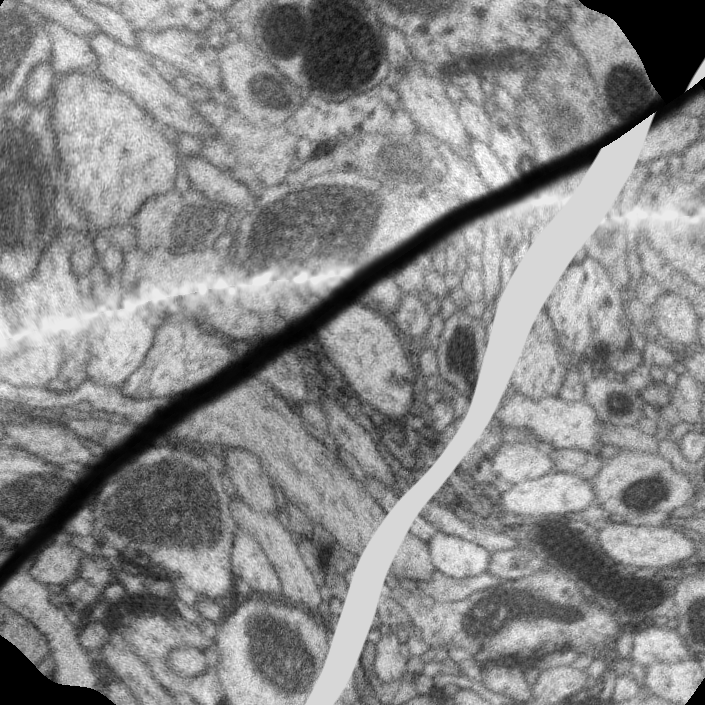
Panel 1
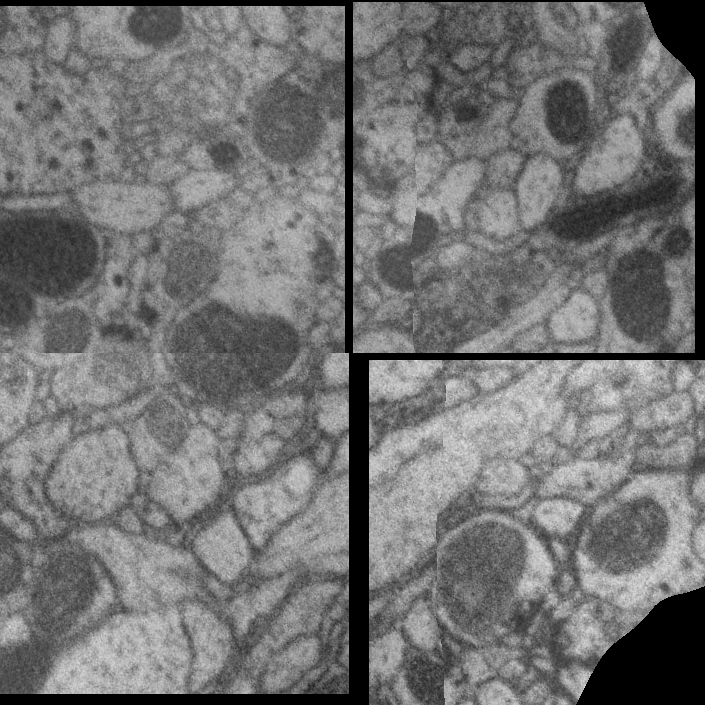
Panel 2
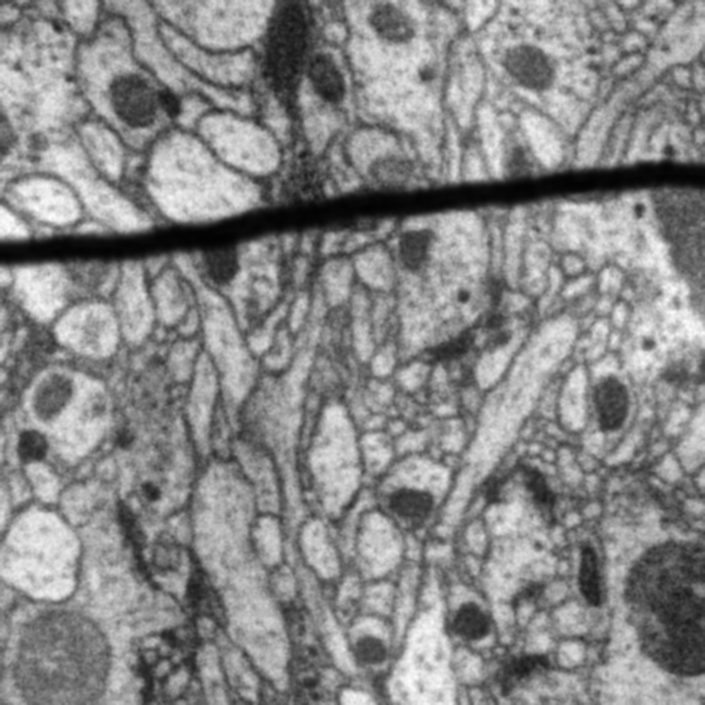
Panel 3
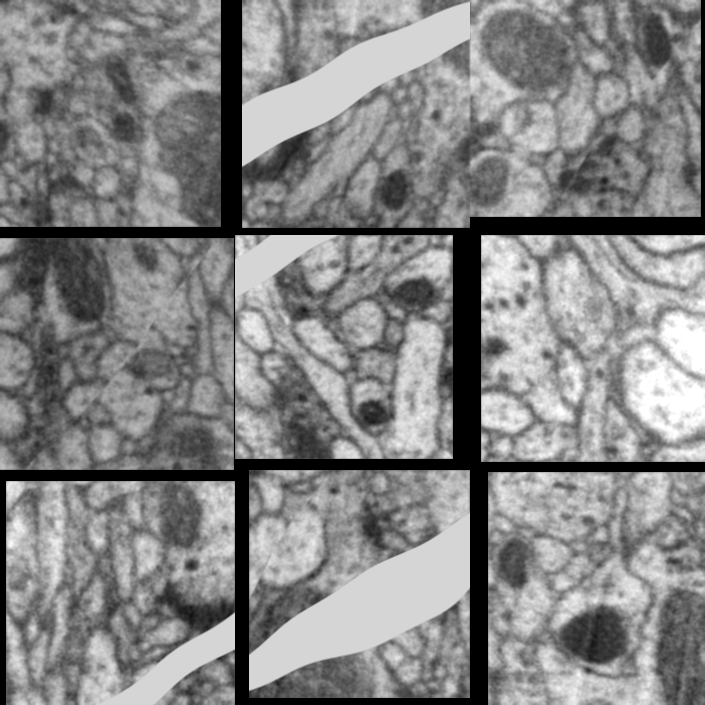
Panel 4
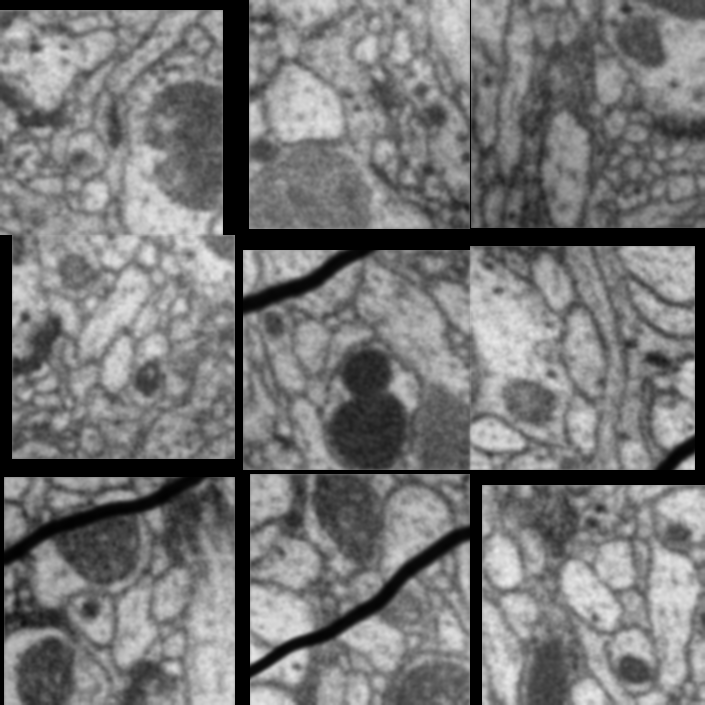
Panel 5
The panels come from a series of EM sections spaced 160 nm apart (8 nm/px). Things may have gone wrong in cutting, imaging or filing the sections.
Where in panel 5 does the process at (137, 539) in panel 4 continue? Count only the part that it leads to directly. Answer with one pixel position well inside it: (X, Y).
(610, 79)

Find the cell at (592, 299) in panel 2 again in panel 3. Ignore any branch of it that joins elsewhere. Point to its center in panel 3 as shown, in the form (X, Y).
(266, 531)

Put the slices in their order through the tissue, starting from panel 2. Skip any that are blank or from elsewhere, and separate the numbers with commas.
2, 1, 5, 4, 3

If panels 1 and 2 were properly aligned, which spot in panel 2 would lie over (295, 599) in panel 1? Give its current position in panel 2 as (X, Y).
(585, 498)

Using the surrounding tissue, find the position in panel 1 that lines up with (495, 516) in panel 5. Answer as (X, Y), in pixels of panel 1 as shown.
(418, 527)

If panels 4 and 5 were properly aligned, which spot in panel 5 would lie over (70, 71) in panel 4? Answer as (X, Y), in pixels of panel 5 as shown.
(72, 98)

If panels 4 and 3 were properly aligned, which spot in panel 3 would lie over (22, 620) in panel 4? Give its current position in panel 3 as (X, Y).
(254, 357)

